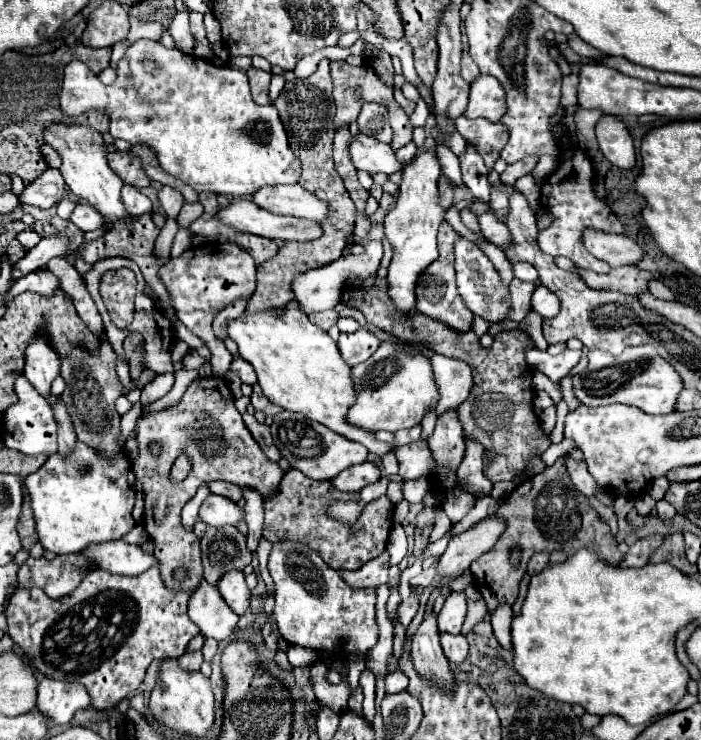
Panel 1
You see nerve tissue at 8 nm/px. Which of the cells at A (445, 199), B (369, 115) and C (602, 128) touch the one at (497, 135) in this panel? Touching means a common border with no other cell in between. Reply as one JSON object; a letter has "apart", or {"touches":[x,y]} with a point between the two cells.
{"A":"apart","B":"apart","C":"apart"}

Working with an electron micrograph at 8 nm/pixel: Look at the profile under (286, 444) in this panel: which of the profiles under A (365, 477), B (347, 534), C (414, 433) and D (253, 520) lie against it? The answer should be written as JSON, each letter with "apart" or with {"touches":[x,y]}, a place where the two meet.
{"A":{"touches":[348,467]},"B":{"touches":[309,477]},"C":{"touches":[327,428]},"D":"apart"}

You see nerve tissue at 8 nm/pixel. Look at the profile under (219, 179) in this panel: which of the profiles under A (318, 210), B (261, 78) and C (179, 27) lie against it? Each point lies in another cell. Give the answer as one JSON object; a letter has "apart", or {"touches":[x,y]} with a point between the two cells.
{"A":{"touches":[273,185]},"B":{"touches":[250,92]},"C":{"touches":[183,51]}}

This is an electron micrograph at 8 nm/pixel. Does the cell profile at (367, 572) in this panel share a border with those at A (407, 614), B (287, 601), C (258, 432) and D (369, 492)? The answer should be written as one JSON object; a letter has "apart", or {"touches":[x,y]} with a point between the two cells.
{"A":"apart","B":{"touches":[350,585]},"C":"apart","D":"apart"}

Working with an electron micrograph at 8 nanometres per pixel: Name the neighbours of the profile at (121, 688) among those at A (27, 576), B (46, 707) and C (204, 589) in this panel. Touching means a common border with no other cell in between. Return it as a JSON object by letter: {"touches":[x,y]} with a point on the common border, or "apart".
{"A":{"touches":[62,595]},"B":{"touches":[71,682]},"C":{"touches":[189,616]}}

